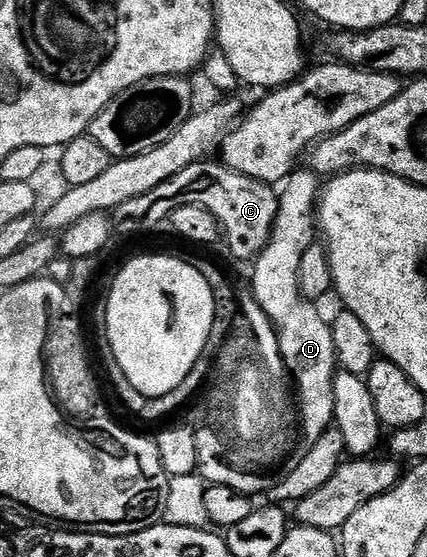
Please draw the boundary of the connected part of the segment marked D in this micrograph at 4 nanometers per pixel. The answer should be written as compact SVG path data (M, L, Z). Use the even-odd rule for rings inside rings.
M296 171L287 178L279 193L279 210L275 226L268 239L266 247L254 258L255 274L251 277L249 288L254 293L261 310L271 321L275 332L279 336L279 353L286 366L289 377L295 380L294 388L297 390L297 403L304 407L299 413L306 413L308 420L308 437L312 441L321 439L327 429L332 428L335 420L333 411L333 383L337 372L335 348L333 347L333 331L328 318L319 314L320 306L316 302L307 300L301 291L299 282L299 268L301 259L309 247L317 241L317 206L321 196L321 181L310 171Z

